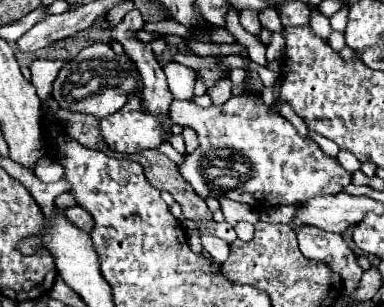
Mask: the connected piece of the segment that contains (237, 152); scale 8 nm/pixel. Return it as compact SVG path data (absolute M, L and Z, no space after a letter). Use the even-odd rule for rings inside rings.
M246 92L242 96L232 96L226 104L210 108L200 108L190 100L172 100L170 116L172 122L190 126L198 132L200 146L186 156L184 164L180 166L180 174L202 198L226 196L248 204L252 210L260 210L276 204L302 204L320 194L338 194L346 184L350 184L352 174L346 172L336 158L324 156L318 144L302 140L296 128L284 116L274 114L258 94Z

